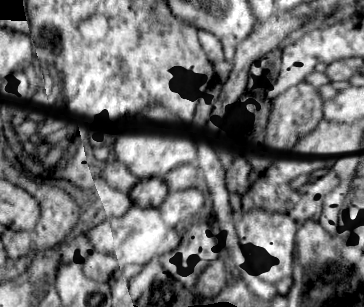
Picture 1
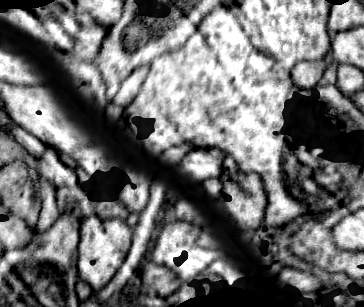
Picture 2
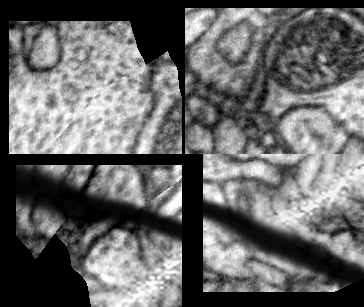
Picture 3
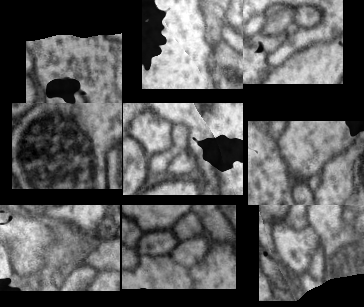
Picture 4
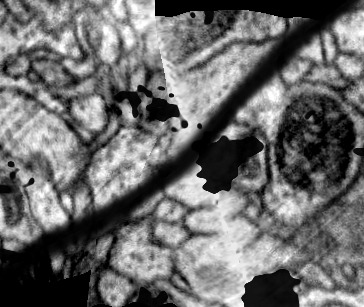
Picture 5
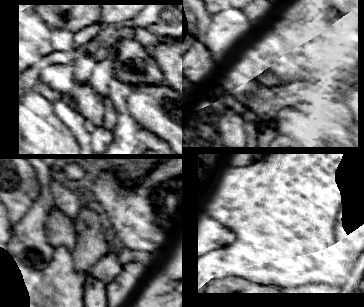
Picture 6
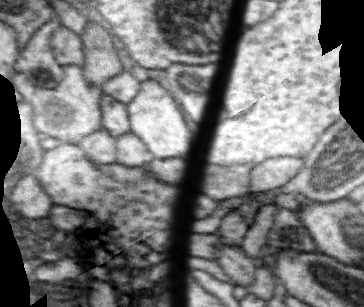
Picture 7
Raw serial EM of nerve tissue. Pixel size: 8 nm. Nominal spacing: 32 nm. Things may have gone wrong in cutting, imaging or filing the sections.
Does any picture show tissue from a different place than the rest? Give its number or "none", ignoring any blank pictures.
none

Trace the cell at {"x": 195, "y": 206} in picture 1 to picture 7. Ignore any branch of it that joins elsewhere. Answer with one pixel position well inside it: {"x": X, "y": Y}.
{"x": 99, "y": 145}

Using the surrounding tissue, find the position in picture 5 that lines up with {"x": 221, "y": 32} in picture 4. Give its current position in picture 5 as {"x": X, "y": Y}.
{"x": 151, "y": 63}

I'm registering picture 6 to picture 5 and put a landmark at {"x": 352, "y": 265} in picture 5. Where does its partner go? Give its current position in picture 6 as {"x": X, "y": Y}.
{"x": 79, "y": 169}

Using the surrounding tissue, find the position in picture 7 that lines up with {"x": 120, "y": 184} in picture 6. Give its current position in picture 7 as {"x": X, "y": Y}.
{"x": 128, "y": 3}

